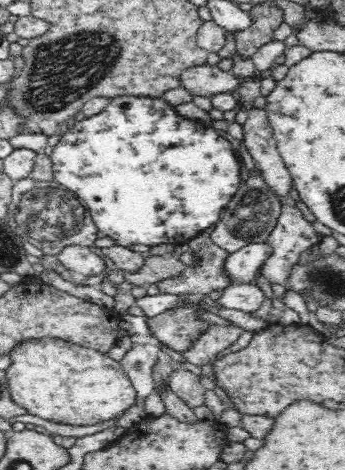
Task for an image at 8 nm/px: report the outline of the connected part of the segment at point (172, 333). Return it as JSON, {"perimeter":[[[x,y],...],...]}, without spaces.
{"perimeter":[[[180,307],[147,320],[147,324],[159,342],[171,350],[183,352],[191,348],[197,334],[209,328],[209,324],[198,318],[199,314],[202,312],[193,307]]]}

